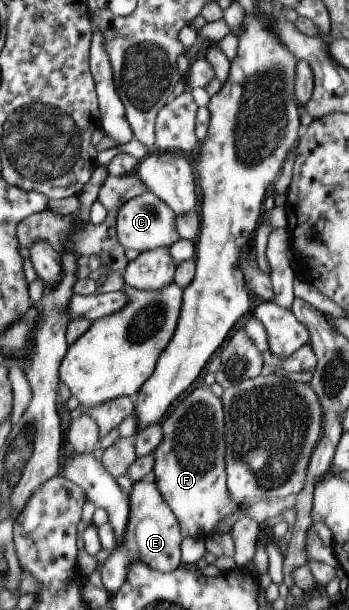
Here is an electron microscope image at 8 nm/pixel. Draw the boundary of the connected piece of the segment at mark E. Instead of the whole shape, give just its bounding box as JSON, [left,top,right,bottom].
[100,479,183,594]

